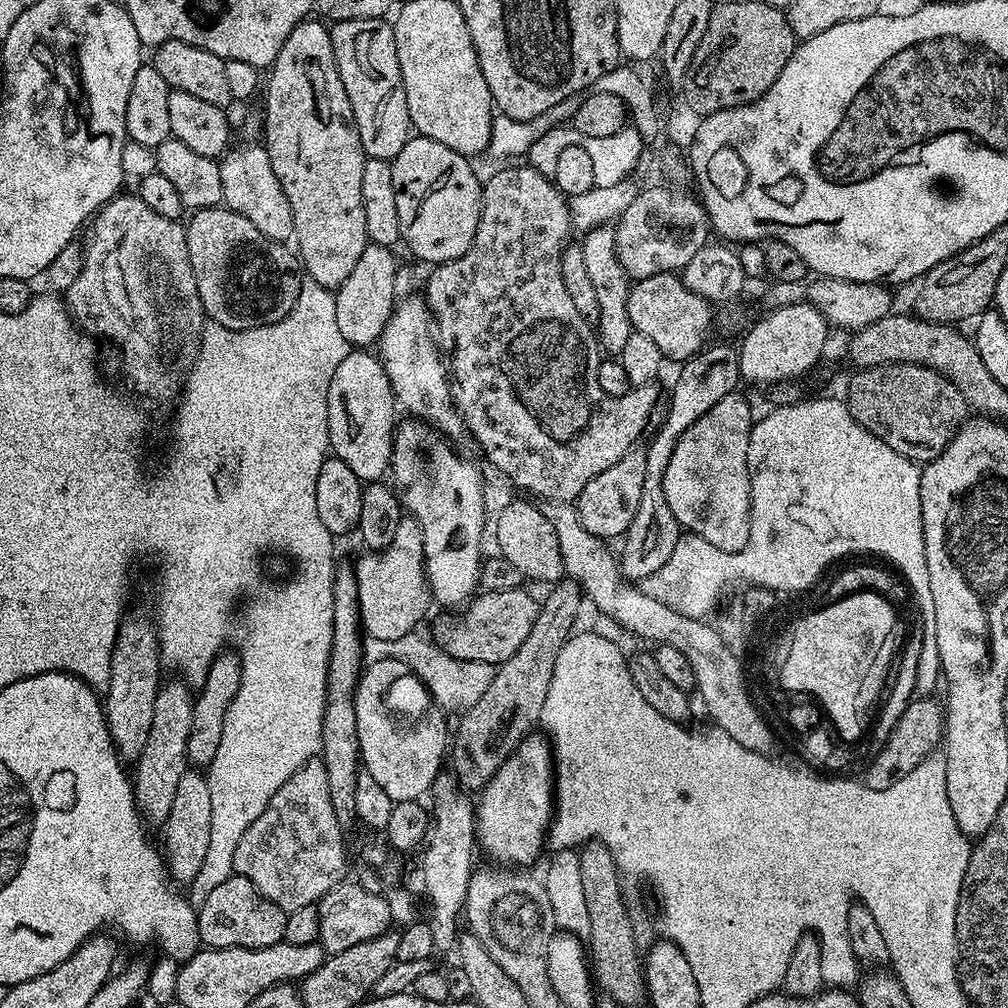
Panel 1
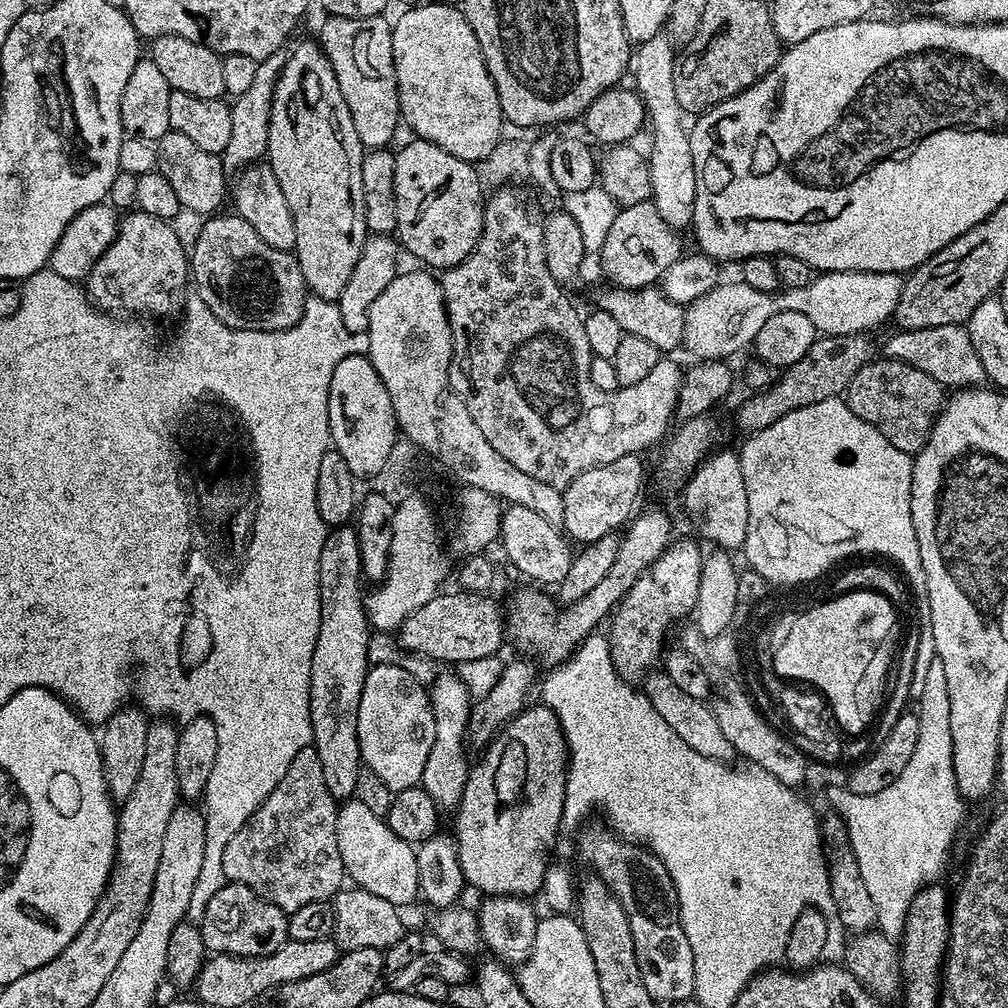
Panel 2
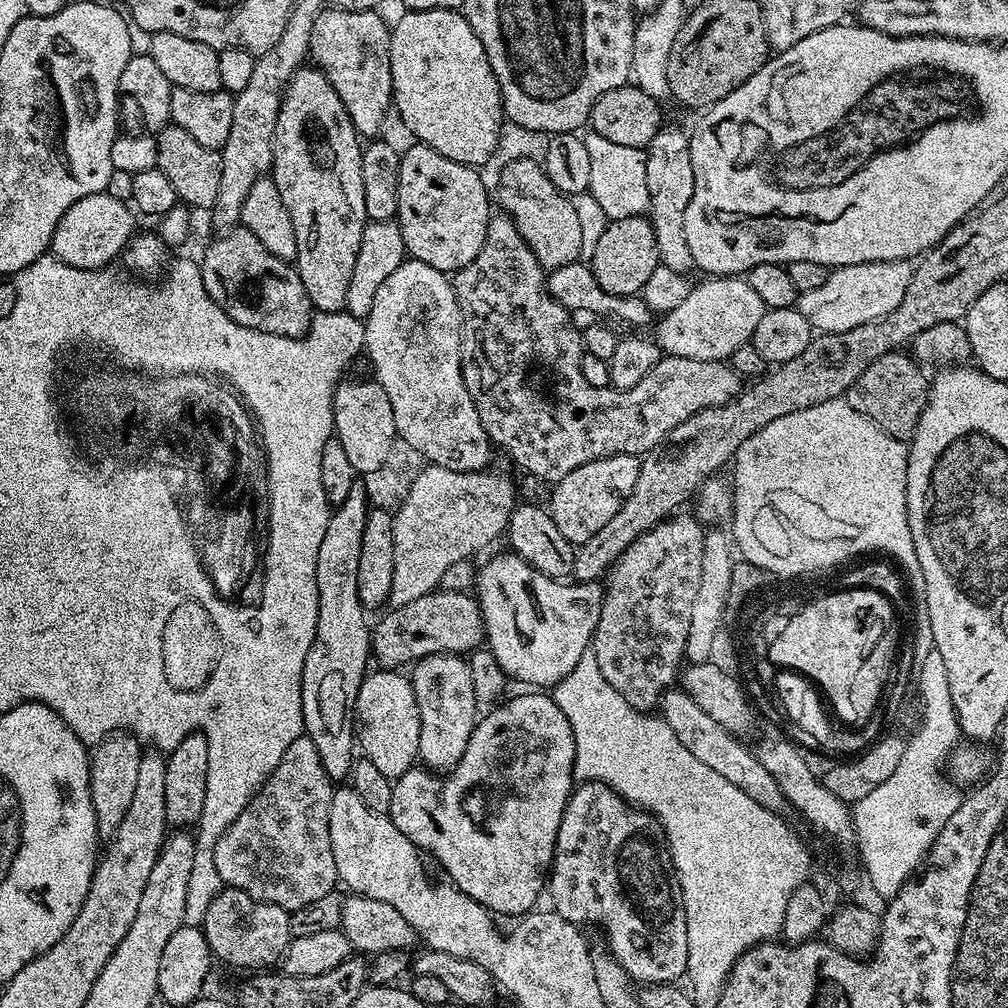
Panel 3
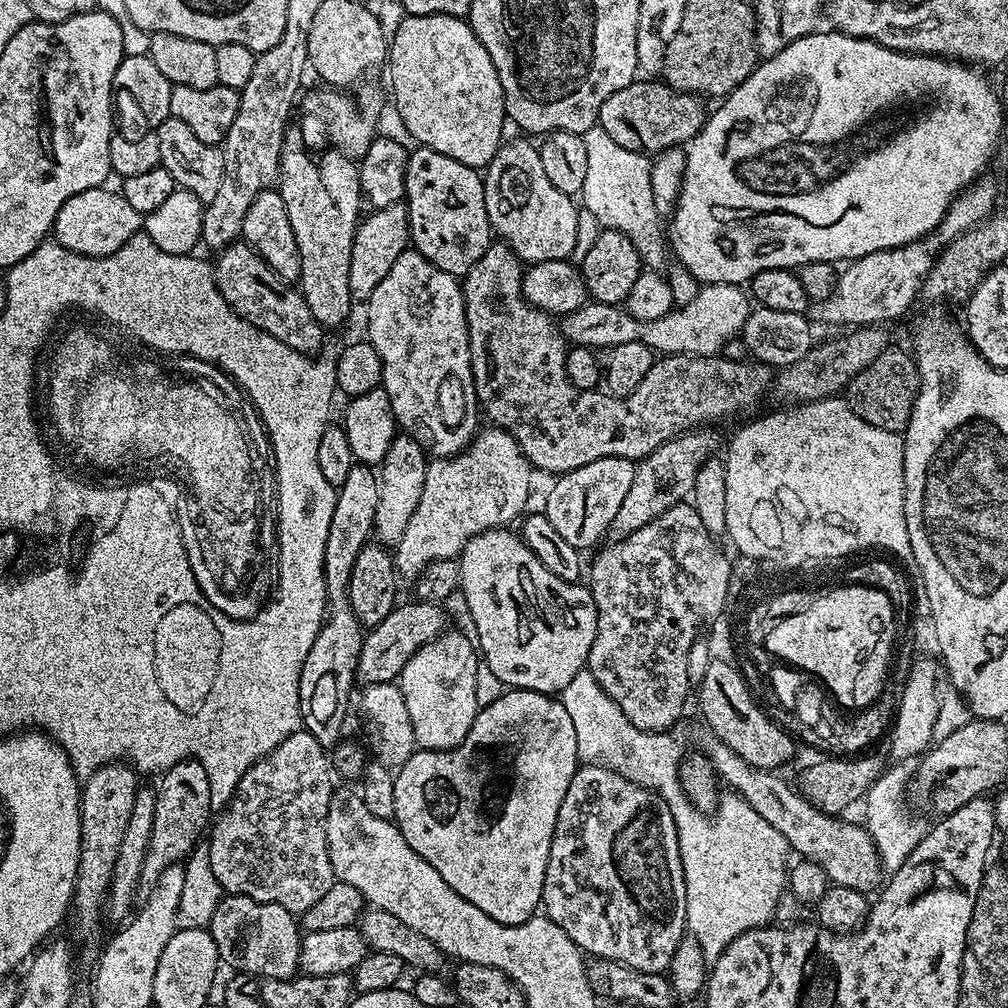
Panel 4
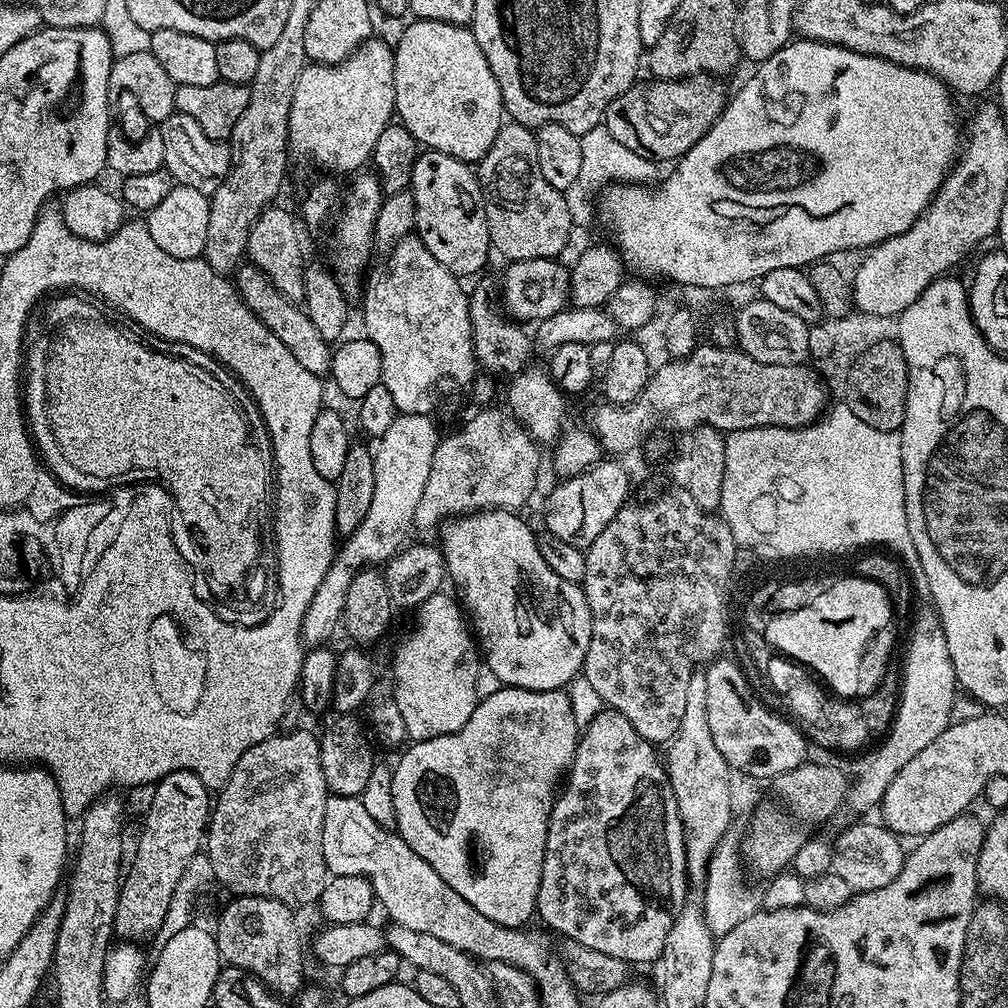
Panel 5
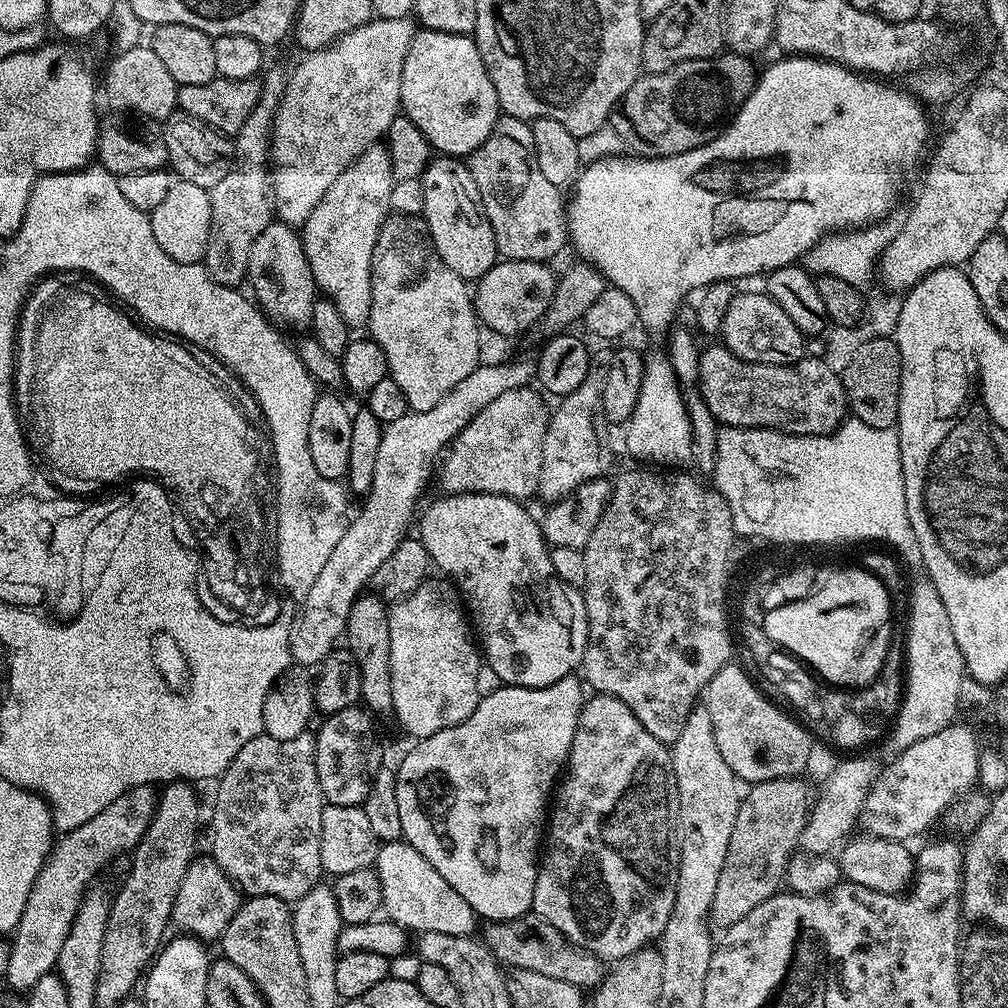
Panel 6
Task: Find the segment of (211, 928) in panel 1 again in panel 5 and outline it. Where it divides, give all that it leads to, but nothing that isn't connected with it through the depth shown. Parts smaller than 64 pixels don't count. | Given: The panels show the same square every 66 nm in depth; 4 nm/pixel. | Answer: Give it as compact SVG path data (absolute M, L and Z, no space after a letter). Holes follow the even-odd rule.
M238 896L229 901L229 904L221 910L220 917L216 920L216 928L214 927L221 961L225 965L241 968L243 972L250 972L253 976L257 976L271 992L275 992L281 998L295 997L306 984L306 980L304 980L304 948L306 952L306 944L300 941L300 932L296 929L297 913L289 905L278 902L274 898Z

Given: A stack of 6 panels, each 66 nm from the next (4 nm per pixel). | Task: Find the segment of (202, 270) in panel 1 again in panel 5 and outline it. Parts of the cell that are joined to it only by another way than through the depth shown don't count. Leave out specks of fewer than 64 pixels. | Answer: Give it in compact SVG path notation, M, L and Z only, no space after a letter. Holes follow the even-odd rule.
M251 262L241 263L240 267L236 269L234 283L237 292L244 299L245 306L267 326L270 334L274 334L274 338L278 338L278 342L282 342L282 346L286 346L286 350L290 350L290 354L294 354L294 358L298 358L298 362L302 362L304 369L310 370L310 374L321 378L327 377L331 373L333 349L330 347L329 341L324 340L318 334L318 330L314 330L308 313L297 301L282 295L272 285L267 274L258 270Z

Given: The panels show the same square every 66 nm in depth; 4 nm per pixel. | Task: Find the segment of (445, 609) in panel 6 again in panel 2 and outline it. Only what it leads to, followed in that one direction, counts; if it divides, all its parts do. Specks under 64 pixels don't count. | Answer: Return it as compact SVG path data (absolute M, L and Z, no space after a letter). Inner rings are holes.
M452 674L438 677L432 688L430 684L428 701L434 714L434 746L430 746L430 756L426 758L426 770L422 770L420 784L424 792L430 794L437 809L455 809L460 803L470 767L470 760L464 757L464 744L468 735L468 715L472 712L474 700L459 675Z

